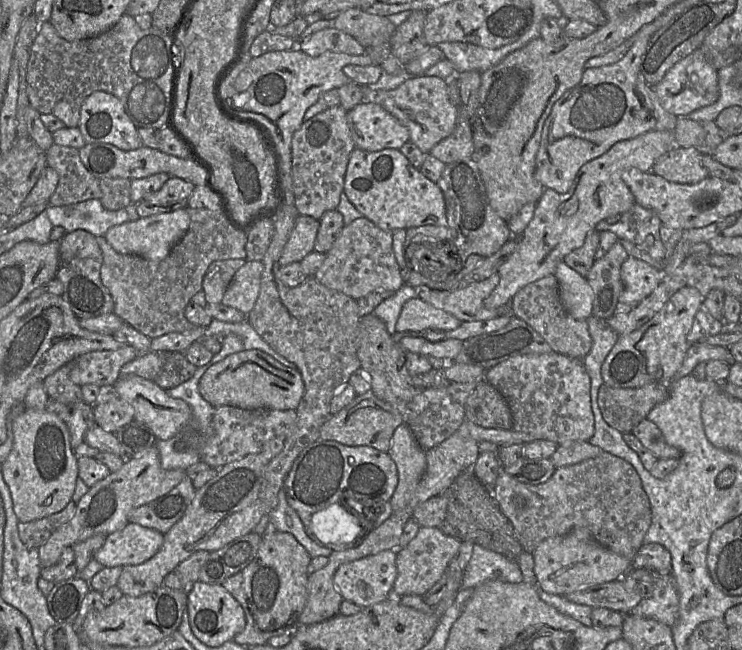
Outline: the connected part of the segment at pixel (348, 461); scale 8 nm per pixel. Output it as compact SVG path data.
M318 439L296 457L284 480L283 490L287 503L298 514L309 536L314 513L339 504L359 522L358 506L367 502L390 501L397 483L397 467L387 452L369 446L349 447L336 441Z

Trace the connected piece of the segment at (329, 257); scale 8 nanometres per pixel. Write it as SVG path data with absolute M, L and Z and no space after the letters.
M365 217L354 220L343 228L313 277L356 301L375 291L398 291L404 283L393 252L393 231L380 229Z

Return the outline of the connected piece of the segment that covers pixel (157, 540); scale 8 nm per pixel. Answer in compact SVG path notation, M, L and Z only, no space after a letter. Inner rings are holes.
M127 523L122 529L106 536L103 546L94 554L93 559L106 568L139 565L153 557L163 542L164 534L157 530Z

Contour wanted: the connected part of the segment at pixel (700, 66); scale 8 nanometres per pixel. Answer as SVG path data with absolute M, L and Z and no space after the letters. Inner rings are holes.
M701 49L676 63L653 87L661 106L676 117L687 117L693 111L709 106L719 97L718 70L706 59Z

